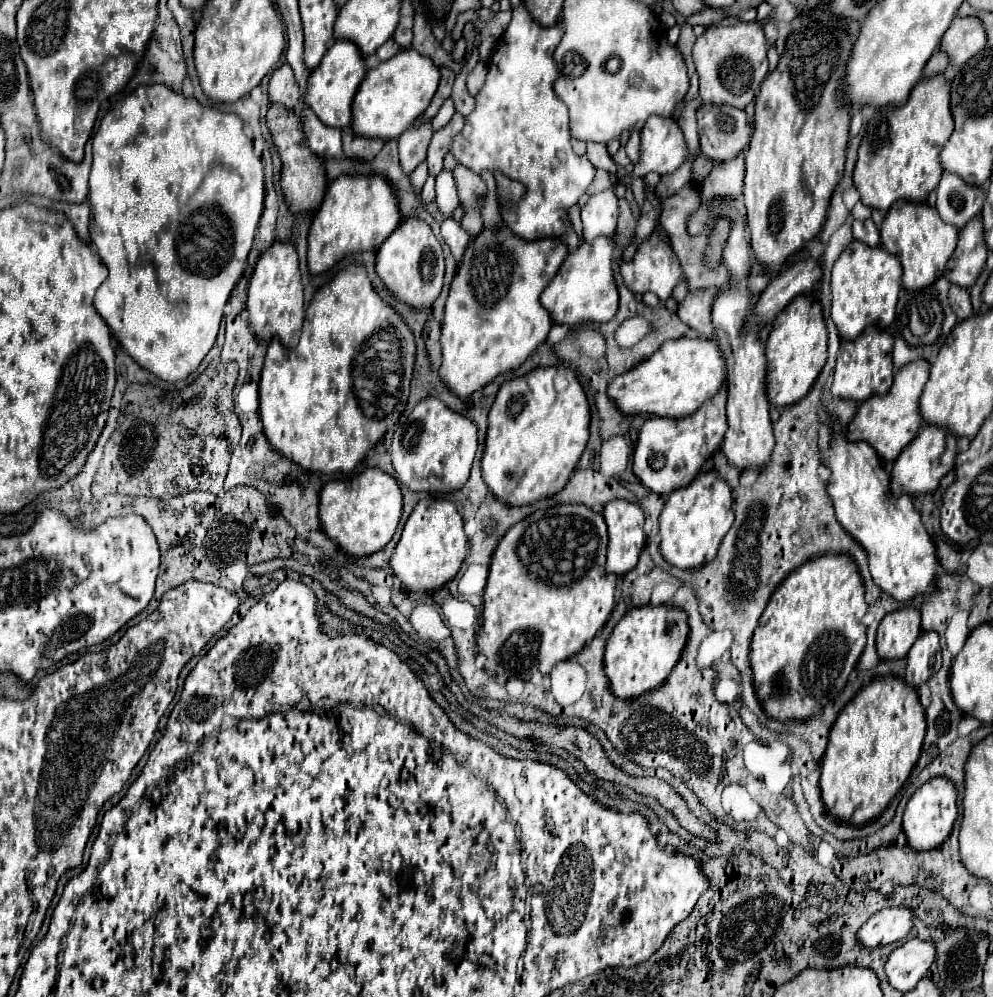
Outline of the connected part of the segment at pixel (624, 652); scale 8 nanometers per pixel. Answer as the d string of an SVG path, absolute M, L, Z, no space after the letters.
M644 605L630 609L614 627L604 653L604 667L610 679L610 689L620 699L634 699L654 691L666 681L672 667L678 663L688 639L688 619L680 607Z

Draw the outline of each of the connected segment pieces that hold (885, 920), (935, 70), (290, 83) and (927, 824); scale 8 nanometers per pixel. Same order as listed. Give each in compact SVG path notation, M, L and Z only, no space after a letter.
M888 907L872 915L858 931L860 945L872 949L904 939L916 921L916 913L910 907Z
M934 51L934 55L930 57L930 61L924 67L924 77L932 77L932 75L942 73L946 69L946 65L948 65L946 61L948 59L946 59L946 55L942 55L942 51Z
M286 63L272 73L268 93L270 93L272 103L282 103L284 107L290 107L290 109L294 109L298 105L300 91L298 91L298 85L294 81L292 69Z
M930 779L926 781L908 801L904 809L904 833L908 839L908 845L916 851L926 851L940 847L946 837L952 831L952 825L958 817L958 791L954 783L946 783L946 779Z

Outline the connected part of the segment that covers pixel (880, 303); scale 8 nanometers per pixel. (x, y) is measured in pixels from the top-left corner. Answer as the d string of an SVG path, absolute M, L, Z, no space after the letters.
M852 241L832 267L832 321L844 341L856 339L868 325L888 329L896 315L896 303L902 289L900 261L882 247L868 247Z

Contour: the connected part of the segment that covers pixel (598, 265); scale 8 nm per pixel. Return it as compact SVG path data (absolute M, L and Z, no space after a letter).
M598 237L592 243L584 241L578 249L570 251L556 277L546 285L540 303L550 311L554 323L582 325L582 323L608 323L618 311L618 289L612 273L614 237Z

